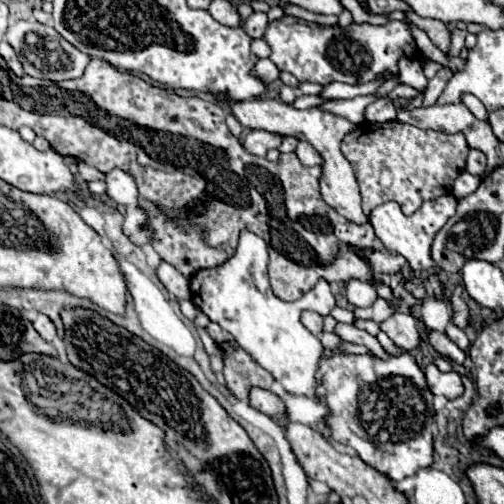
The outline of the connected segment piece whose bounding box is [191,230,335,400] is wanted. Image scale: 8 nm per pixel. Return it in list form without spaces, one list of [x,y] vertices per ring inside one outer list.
[[[241,232],[237,252],[225,264],[203,270],[191,278],[193,300],[209,318],[221,328],[233,334],[237,344],[247,350],[259,366],[275,376],[281,386],[297,396],[319,398],[317,394],[317,368],[323,358],[323,344],[313,336],[301,322],[301,312],[307,308],[317,308],[319,314],[331,314],[335,308],[335,298],[325,280],[319,280],[313,290],[303,294],[297,302],[285,302],[277,298],[269,288],[257,286],[257,278],[263,276],[267,268],[267,244],[253,232]]]

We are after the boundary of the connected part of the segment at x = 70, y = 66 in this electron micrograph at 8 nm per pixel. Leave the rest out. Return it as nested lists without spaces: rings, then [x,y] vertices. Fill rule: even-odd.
[[[37,20],[15,22],[13,26],[9,26],[5,38],[17,52],[17,56],[23,64],[23,70],[33,78],[45,78],[45,80],[53,80],[53,82],[79,78],[91,60],[87,54],[83,54],[75,46],[71,46],[55,28],[43,26]]]

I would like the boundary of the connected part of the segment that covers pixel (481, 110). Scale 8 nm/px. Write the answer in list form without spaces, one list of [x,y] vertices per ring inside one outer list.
[[[463,94],[461,96],[461,100],[463,100],[463,104],[477,116],[477,118],[481,118],[481,120],[487,120],[487,108],[483,106],[483,102],[479,102],[479,98],[475,98],[473,94]]]

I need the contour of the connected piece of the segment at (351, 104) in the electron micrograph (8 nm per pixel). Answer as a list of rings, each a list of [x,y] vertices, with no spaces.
[[[369,94],[369,96],[351,98],[351,100],[331,100],[331,102],[325,102],[321,108],[329,110],[337,116],[343,116],[353,124],[361,124],[363,122],[363,112],[365,112],[367,104],[371,104],[373,100],[377,100],[377,96]]]

